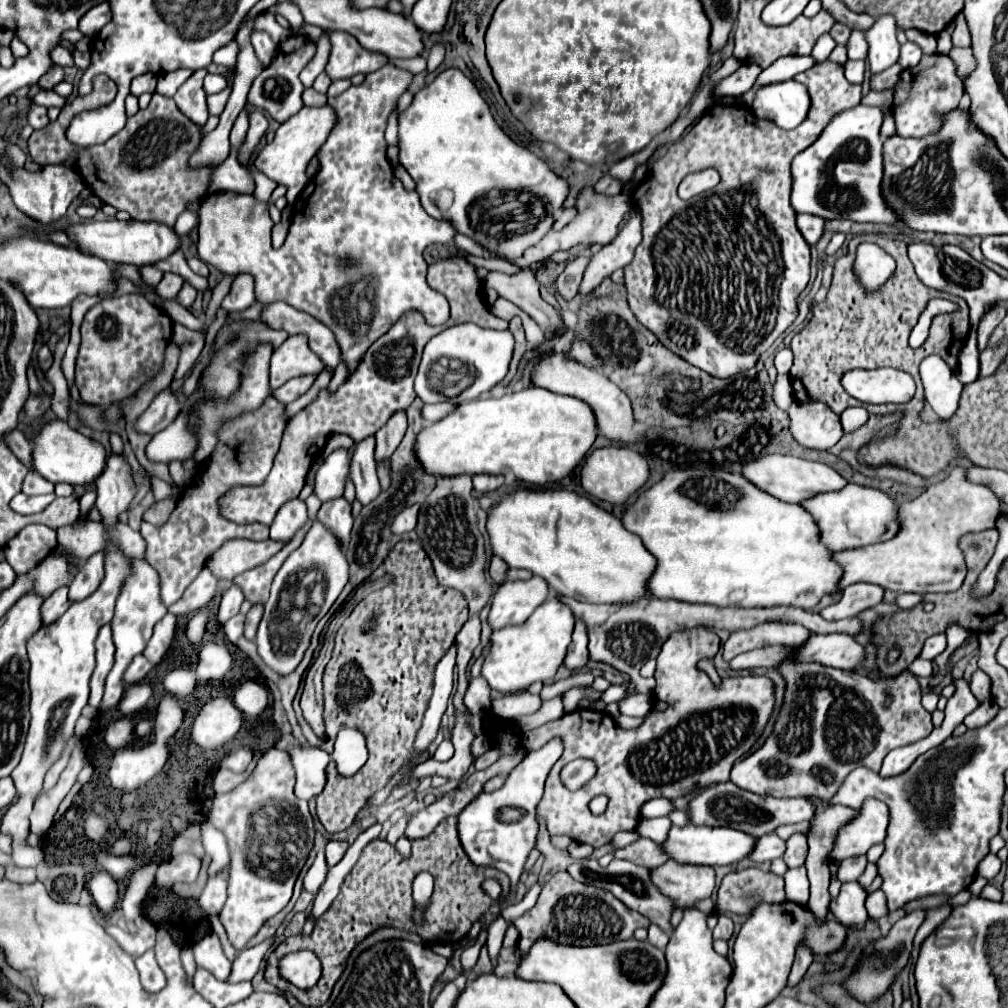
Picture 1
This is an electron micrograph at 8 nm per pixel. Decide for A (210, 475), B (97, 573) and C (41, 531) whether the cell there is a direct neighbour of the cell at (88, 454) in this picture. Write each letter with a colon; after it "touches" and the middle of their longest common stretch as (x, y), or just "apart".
A: apart
B: apart
C: apart

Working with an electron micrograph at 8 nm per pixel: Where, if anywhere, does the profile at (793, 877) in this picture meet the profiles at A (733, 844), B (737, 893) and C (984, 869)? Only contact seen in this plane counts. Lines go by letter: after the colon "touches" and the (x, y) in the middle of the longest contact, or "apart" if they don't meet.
A: apart
B: touches (784, 888)
C: apart

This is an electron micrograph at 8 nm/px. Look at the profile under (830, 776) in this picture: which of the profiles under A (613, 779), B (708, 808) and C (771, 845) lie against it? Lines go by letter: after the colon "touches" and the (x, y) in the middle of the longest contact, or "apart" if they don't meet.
A: touches (738, 760)
B: touches (763, 795)
C: apart

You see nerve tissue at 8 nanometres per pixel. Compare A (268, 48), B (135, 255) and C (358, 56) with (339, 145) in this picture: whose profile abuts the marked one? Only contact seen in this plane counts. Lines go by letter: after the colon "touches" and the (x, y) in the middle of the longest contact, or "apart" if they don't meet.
A: apart
B: touches (176, 230)
C: touches (378, 68)

